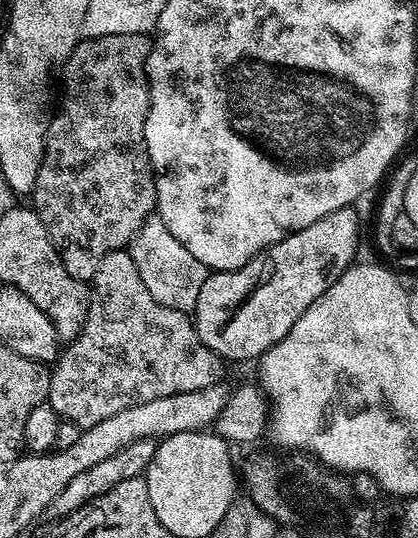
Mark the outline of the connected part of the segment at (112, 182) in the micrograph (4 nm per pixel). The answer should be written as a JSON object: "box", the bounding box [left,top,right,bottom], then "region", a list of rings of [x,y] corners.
{"box":[31,35,157,281],"region":[[[108,35],[94,39],[85,37],[78,43],[68,61],[63,64],[65,100],[62,103],[60,100],[59,110],[49,120],[49,128],[45,134],[45,156],[39,165],[39,177],[35,177],[35,185],[31,192],[31,206],[36,211],[39,221],[43,221],[49,234],[49,240],[53,242],[63,261],[63,269],[67,269],[71,277],[82,281],[92,280],[93,274],[99,269],[99,261],[103,261],[107,253],[128,248],[139,233],[141,226],[148,221],[150,215],[154,214],[157,206],[157,181],[145,140],[145,122],[149,112],[149,75],[145,71],[145,61],[149,58],[150,46],[149,35]]]}

